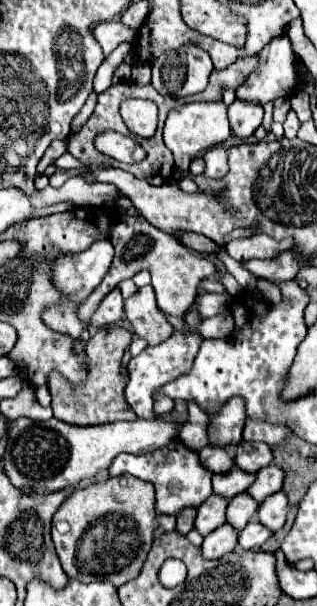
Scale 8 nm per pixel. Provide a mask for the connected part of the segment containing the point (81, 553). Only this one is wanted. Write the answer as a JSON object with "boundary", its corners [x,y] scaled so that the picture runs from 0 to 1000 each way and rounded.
{"boundary":[[[388,782],[382,789],[338,789],[331,795],[293,795],[268,805],[230,809],[192,832],[192,838],[167,848],[164,891],[192,937],[211,950],[243,954],[256,960],[300,957],[350,957],[369,970],[394,960],[432,954],[445,934],[476,908],[489,884],[489,815],[470,795],[445,795],[413,782]]]}

